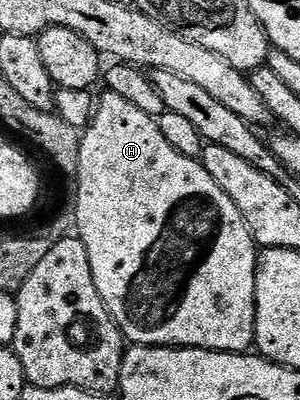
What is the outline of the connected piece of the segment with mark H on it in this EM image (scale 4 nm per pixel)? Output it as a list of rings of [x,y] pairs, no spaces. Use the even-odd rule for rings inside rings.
[[[105,91],[98,100],[97,107],[91,124],[83,129],[80,137],[81,158],[79,175],[74,180],[76,185],[76,197],[74,203],[76,206],[76,215],[78,222],[81,224],[81,236],[79,240],[86,246],[86,250],[90,254],[90,270],[94,274],[94,282],[98,286],[98,294],[102,294],[104,305],[108,307],[108,312],[116,319],[116,325],[124,333],[125,341],[131,342],[136,346],[167,346],[169,348],[205,348],[211,352],[239,352],[247,353],[256,342],[256,262],[258,259],[258,245],[252,236],[252,231],[248,228],[248,224],[242,218],[242,214],[238,210],[236,203],[224,193],[218,186],[218,182],[214,182],[214,178],[210,178],[210,174],[204,169],[200,160],[191,160],[182,154],[178,154],[178,150],[174,150],[174,146],[170,146],[170,142],[166,142],[166,138],[162,138],[162,130],[159,123],[153,117],[142,114],[142,110],[138,110],[138,106],[130,106],[130,102],[126,102],[126,98],[122,98],[122,94],[117,92]]]

